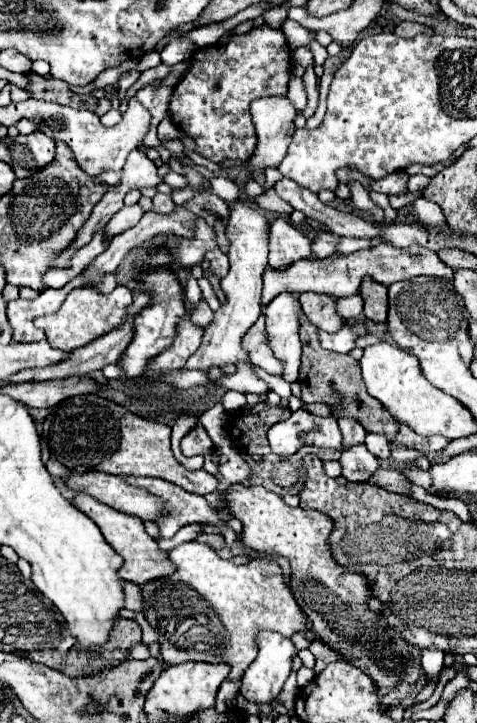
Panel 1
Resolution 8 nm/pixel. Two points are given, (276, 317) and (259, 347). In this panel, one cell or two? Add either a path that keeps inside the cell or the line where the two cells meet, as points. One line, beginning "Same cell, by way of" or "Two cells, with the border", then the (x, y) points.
Two cells, with the border (263, 313), (266, 318), (266, 333), (270, 349), (273, 351), (276, 359), (284, 362), (282, 377)

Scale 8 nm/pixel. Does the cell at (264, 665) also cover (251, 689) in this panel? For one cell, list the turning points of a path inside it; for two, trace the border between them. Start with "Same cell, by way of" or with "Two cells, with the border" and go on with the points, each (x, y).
Same cell, by way of (252, 676)

